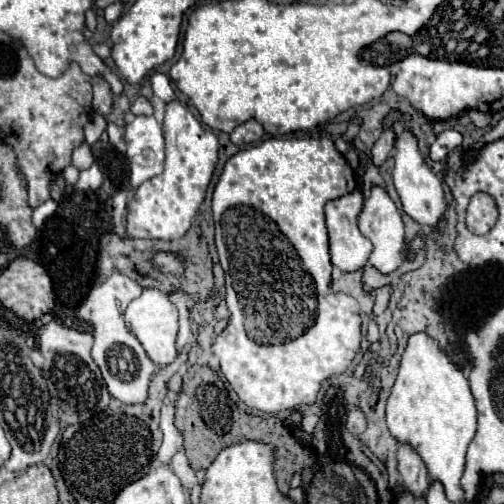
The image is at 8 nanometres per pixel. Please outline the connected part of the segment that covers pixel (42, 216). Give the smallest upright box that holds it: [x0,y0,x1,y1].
[32,200,56,230]

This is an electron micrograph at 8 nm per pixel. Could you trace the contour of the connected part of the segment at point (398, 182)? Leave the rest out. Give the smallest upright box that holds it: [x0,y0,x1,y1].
[394,130,446,228]

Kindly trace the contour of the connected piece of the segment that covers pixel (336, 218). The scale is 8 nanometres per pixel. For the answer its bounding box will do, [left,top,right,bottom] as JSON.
[326,190,372,272]

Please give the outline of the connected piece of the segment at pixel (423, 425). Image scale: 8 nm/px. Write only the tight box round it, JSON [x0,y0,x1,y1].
[386,332,476,502]

